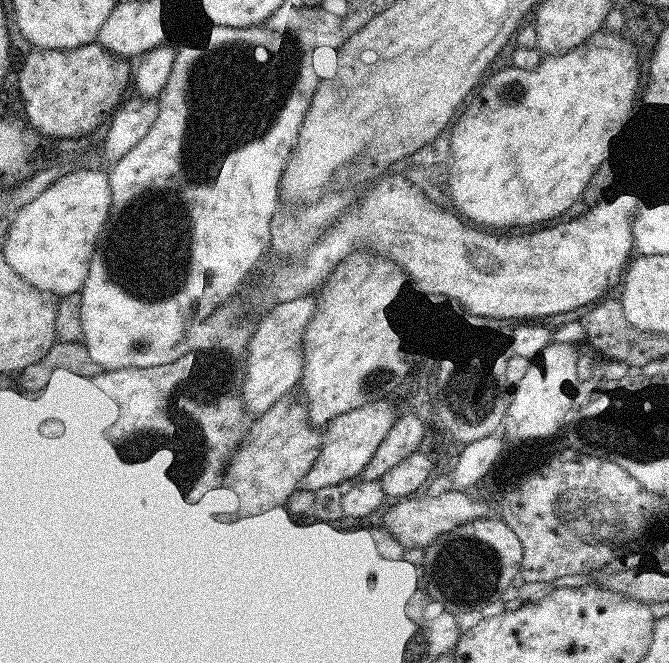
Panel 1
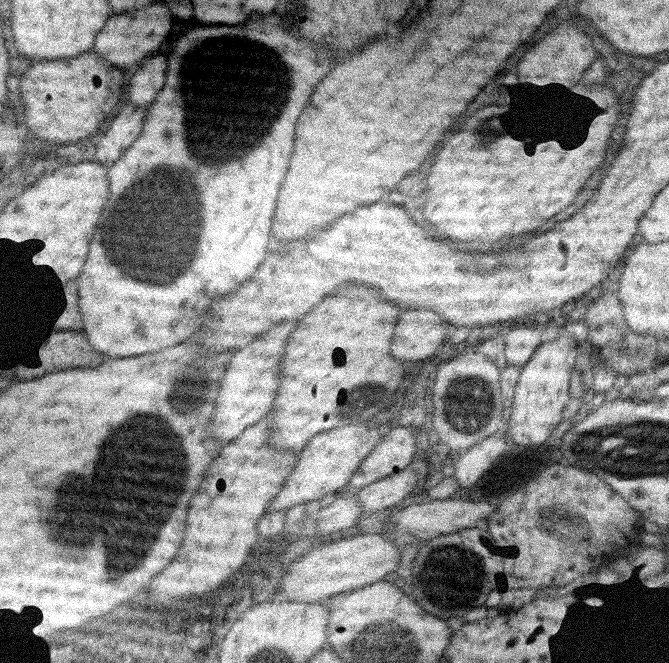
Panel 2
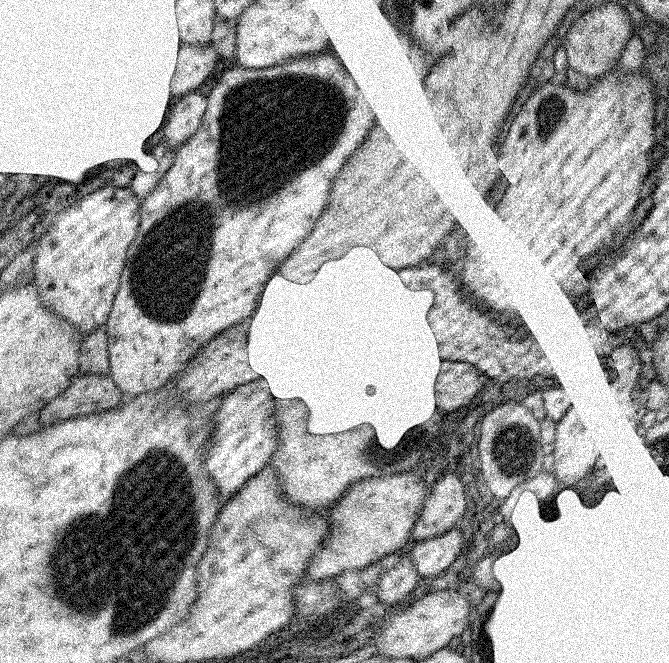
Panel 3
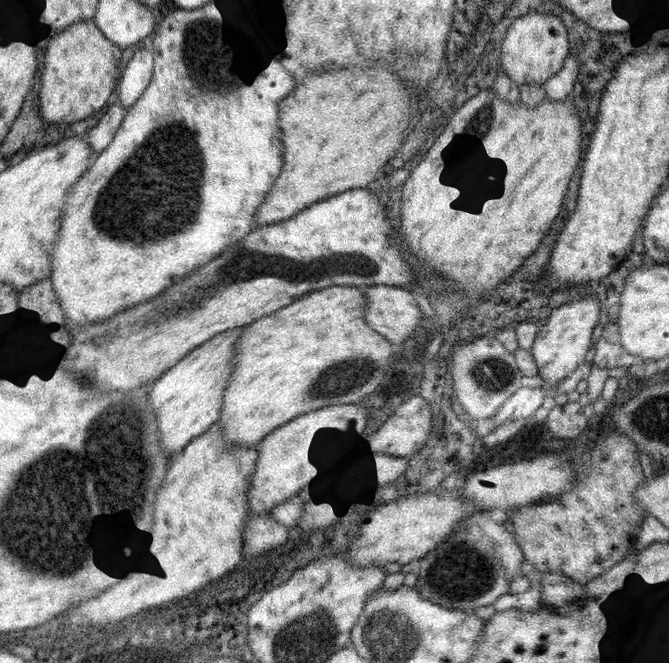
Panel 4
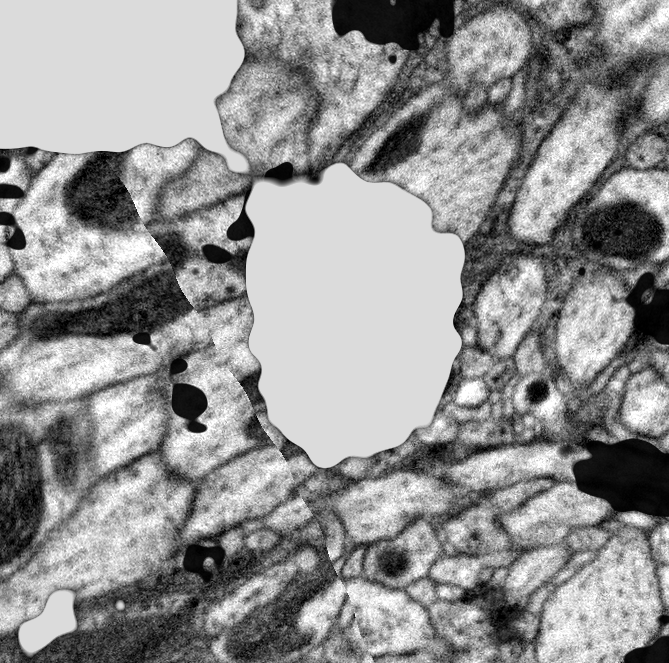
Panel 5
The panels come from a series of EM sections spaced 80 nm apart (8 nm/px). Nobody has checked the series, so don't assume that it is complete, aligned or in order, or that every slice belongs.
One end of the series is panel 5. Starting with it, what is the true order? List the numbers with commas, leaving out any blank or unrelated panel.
5, 4, 3, 2, 1

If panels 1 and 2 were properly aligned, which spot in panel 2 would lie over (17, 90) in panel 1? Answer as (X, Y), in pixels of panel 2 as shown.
(19, 93)

